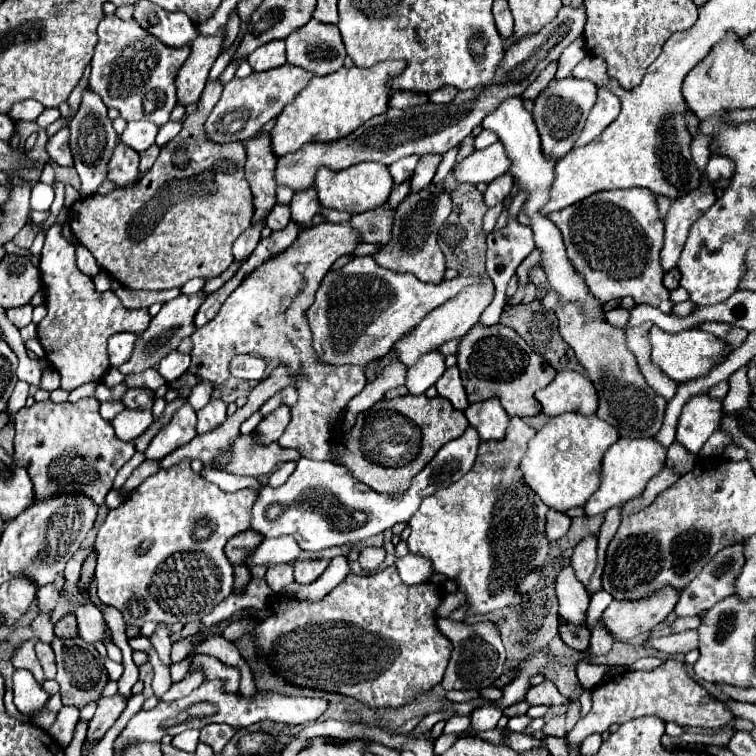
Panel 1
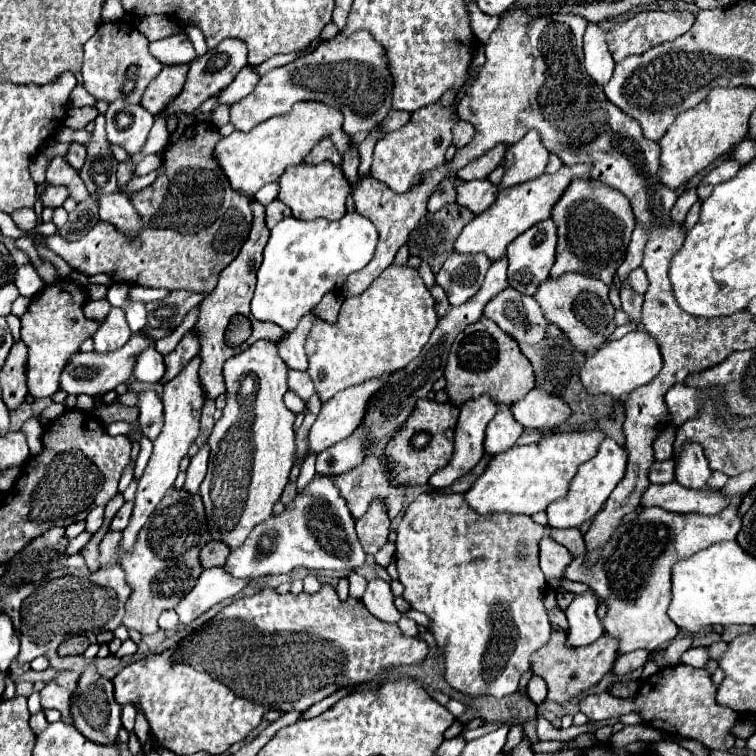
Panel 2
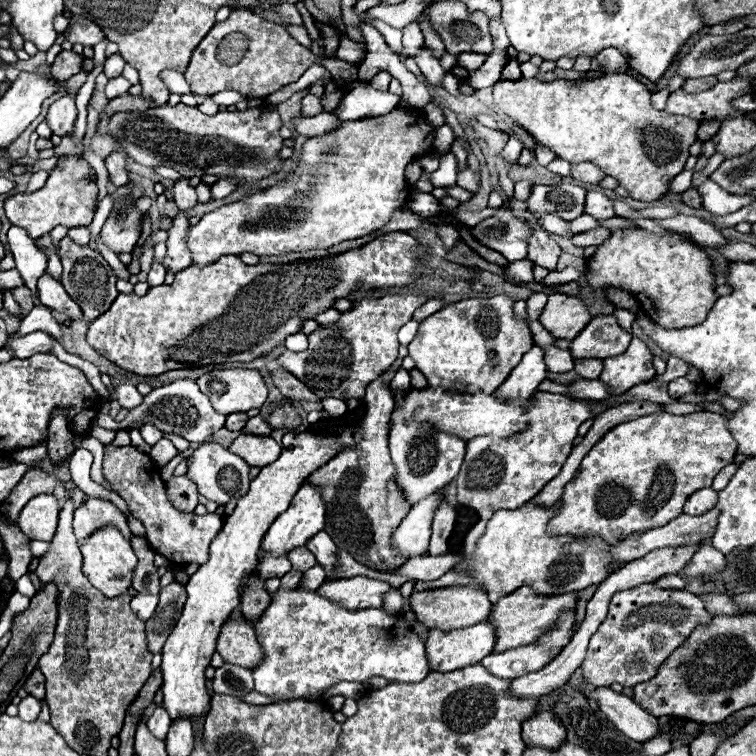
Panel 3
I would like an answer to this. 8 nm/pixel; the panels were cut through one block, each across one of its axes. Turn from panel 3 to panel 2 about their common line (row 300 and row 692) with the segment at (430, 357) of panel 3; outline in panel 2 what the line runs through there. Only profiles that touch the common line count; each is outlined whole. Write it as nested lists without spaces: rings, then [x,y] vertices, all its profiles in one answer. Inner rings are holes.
[[[430,490],[426,494],[420,494],[406,510],[402,522],[396,528],[396,566],[400,572],[400,582],[404,586],[402,598],[410,604],[412,610],[424,612],[430,618],[430,624],[426,626],[434,640],[436,646],[442,650],[444,654],[444,678],[446,682],[472,698],[478,696],[494,696],[494,698],[502,698],[508,696],[512,692],[518,690],[518,682],[522,678],[522,674],[526,674],[530,670],[530,656],[540,650],[548,640],[550,640],[550,622],[548,622],[548,614],[544,608],[544,594],[548,590],[546,586],[546,578],[538,566],[538,540],[544,534],[544,526],[536,524],[530,516],[508,516],[508,514],[500,514],[500,516],[476,516],[476,512],[472,512],[472,508],[464,508],[464,494],[438,494],[436,490]]]

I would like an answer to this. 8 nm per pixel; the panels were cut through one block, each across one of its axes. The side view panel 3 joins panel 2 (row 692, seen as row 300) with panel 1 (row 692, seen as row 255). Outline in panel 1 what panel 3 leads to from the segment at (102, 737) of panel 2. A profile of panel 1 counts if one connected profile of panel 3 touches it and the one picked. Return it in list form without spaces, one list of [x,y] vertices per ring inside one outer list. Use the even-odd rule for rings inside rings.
[[[80,636],[78,638],[56,638],[52,640],[52,650],[56,654],[56,664],[58,664],[58,674],[54,680],[60,684],[62,704],[74,704],[82,708],[88,702],[98,700],[102,688],[108,682],[104,660],[98,654],[98,650],[92,644],[80,640]]]

